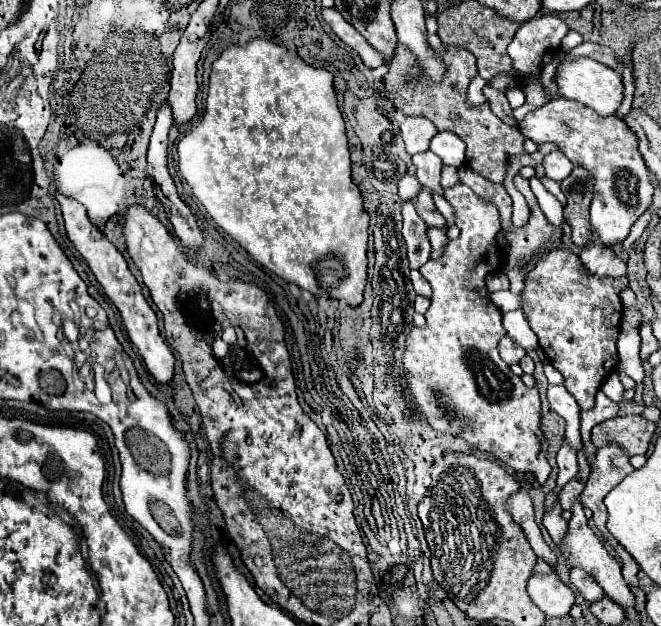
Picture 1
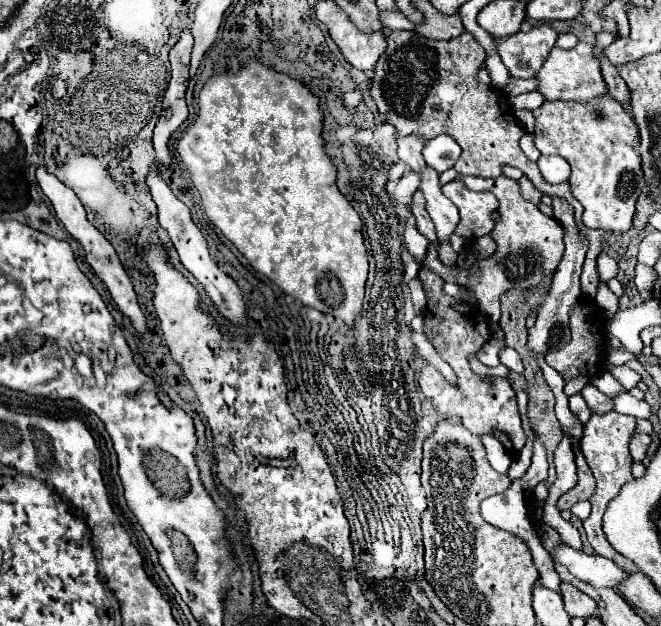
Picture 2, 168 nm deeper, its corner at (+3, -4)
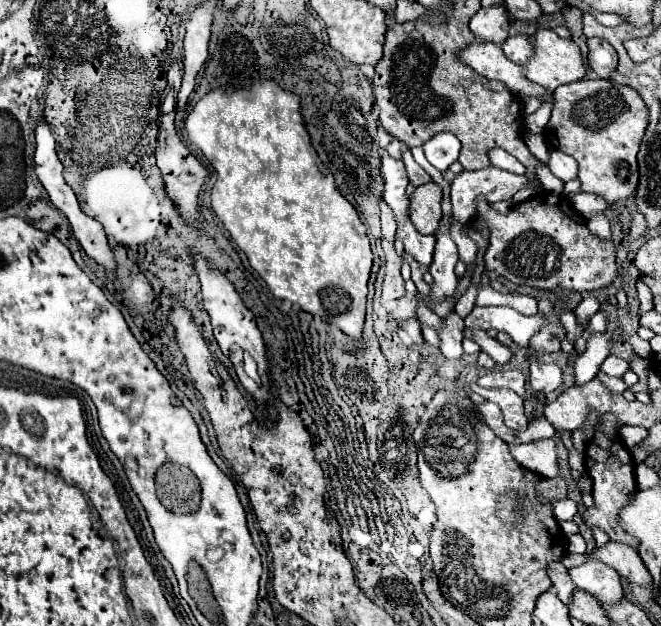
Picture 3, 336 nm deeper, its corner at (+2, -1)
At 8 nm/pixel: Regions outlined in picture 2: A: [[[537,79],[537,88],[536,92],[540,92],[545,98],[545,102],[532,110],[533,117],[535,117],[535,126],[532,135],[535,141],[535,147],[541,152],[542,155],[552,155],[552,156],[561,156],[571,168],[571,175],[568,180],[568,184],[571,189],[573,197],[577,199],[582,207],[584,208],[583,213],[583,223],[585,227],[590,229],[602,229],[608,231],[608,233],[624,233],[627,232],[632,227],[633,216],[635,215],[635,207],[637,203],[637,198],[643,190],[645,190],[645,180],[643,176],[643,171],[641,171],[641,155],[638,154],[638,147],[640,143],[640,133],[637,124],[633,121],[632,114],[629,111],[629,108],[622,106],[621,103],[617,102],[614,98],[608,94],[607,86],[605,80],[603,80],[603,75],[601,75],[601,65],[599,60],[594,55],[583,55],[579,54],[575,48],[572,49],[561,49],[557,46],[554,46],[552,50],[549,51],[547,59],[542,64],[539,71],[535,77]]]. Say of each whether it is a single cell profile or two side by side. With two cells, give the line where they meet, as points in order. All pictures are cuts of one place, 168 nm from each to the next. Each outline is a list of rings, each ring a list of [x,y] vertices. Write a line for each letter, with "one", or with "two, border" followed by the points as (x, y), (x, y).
A: two, border (607, 93), (595, 96), (587, 101), (574, 99), (545, 101)

